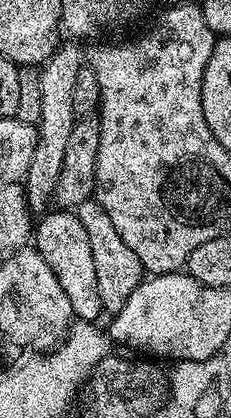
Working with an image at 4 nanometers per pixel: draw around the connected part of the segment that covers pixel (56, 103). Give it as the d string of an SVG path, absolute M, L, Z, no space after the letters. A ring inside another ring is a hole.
M64 43L45 59L43 65L39 66L38 92L42 94L42 113L36 125L34 159L30 159L30 167L22 182L28 208L33 214L43 215L49 212L53 204L52 192L58 183L58 174L62 171L62 158L66 155L70 131L78 116L74 111L74 83L78 80L78 71L85 68L85 65L85 50Z

